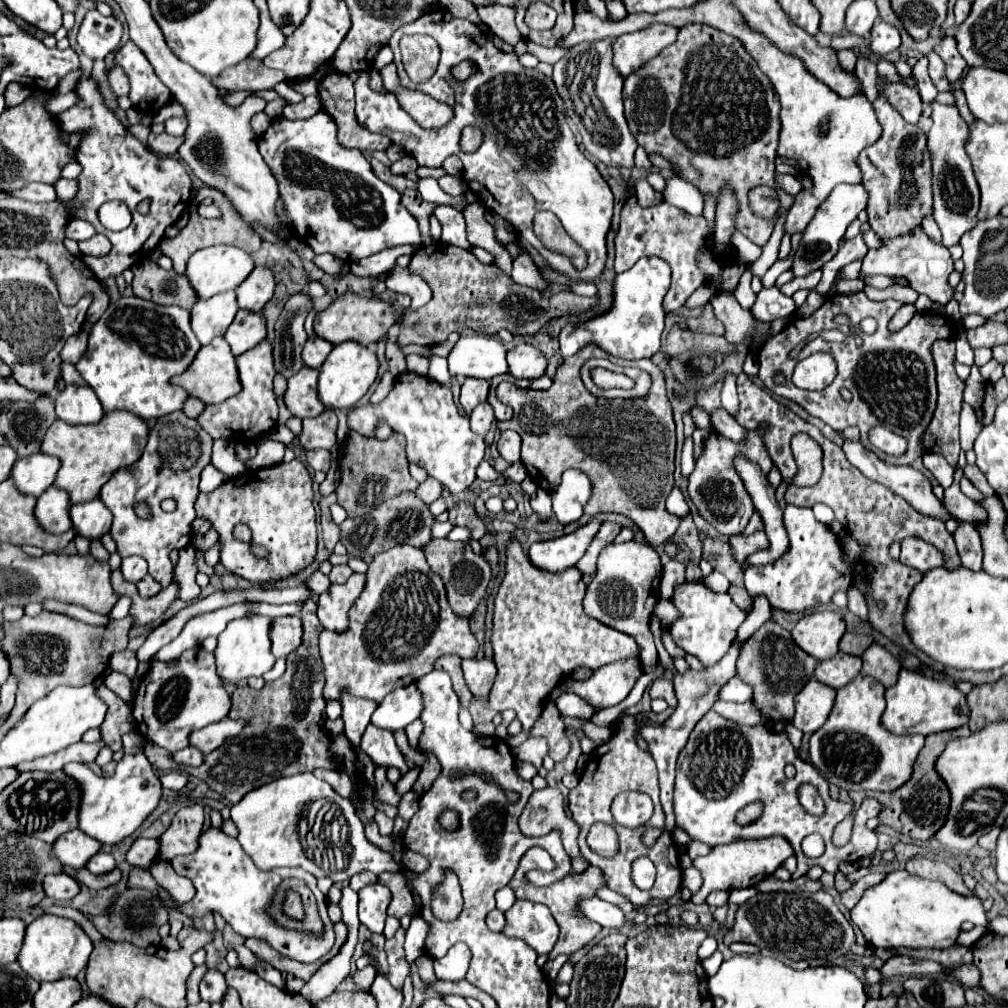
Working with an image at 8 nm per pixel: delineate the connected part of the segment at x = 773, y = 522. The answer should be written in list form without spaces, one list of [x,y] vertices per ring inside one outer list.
[[[736,455],[734,467],[736,467],[740,479],[744,481],[744,487],[750,493],[754,507],[762,515],[764,531],[770,541],[770,545],[764,551],[752,553],[746,561],[750,565],[774,563],[776,559],[782,559],[790,547],[788,533],[786,533],[784,519],[782,519],[782,509],[776,499],[776,489],[770,485],[768,475],[760,469],[760,465],[752,463],[750,459],[744,459],[744,455]]]

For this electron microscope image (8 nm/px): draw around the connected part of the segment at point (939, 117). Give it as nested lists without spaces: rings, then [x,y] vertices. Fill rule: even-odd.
[[[932,103],[932,129],[928,133],[928,147],[932,153],[932,187],[934,187],[934,221],[942,231],[944,247],[958,245],[960,237],[968,233],[978,223],[980,209],[980,189],[972,173],[970,159],[964,151],[964,141],[968,139],[968,125],[960,117],[958,107]]]

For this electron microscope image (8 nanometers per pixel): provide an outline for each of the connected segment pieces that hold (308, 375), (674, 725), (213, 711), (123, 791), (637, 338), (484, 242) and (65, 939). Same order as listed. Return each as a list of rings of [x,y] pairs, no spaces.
[[[302,367],[292,379],[288,379],[288,391],[284,395],[284,403],[292,415],[316,417],[330,407],[324,407],[318,397],[318,369]]]
[[[732,643],[730,651],[720,659],[720,663],[706,667],[706,669],[688,669],[686,673],[674,673],[672,683],[674,683],[674,691],[676,691],[676,699],[678,699],[678,707],[674,709],[672,717],[668,717],[662,725],[647,723],[641,727],[642,737],[648,743],[648,749],[658,765],[658,773],[660,773],[660,801],[662,801],[662,809],[666,813],[666,829],[672,831],[674,829],[674,811],[672,811],[672,793],[674,793],[674,773],[676,773],[676,757],[678,753],[684,749],[690,731],[694,729],[694,725],[698,723],[698,719],[718,701],[718,693],[724,687],[724,683],[728,679],[732,679],[736,675],[736,659],[740,653],[740,643]]]
[[[204,647],[186,649],[172,661],[152,661],[132,705],[138,731],[154,745],[172,753],[190,745],[188,737],[192,731],[224,719],[230,707],[230,695],[216,673],[216,659]]]
[[[128,731],[124,737],[124,757],[118,761],[118,769],[112,777],[97,776],[83,763],[68,763],[63,771],[75,779],[82,791],[82,805],[80,805],[80,821],[78,827],[102,841],[104,845],[120,843],[124,837],[132,835],[142,821],[158,807],[162,799],[162,785],[160,779],[154,775],[150,761],[144,755],[144,737],[138,731]]]
[[[658,257],[640,259],[630,271],[624,271],[614,277],[614,301],[612,307],[582,323],[566,325],[558,335],[562,357],[570,357],[588,343],[598,343],[609,355],[625,360],[640,360],[652,357],[660,349],[660,335],[664,329],[664,309],[662,301],[670,287],[670,267]]]
[[[472,203],[464,209],[464,219],[466,219],[466,237],[472,247],[482,247],[490,251],[496,257],[496,265],[504,271],[512,271],[512,259],[506,251],[504,245],[500,245],[494,237],[492,225],[484,219],[484,207],[480,203]]]
[[[44,913],[28,925],[24,945],[18,955],[18,963],[38,983],[56,981],[64,977],[76,977],[86,967],[92,949],[94,945],[90,937],[84,933],[84,929],[76,921]]]

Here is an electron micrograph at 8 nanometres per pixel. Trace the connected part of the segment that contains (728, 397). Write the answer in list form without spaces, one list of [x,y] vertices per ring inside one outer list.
[[[728,375],[724,385],[722,385],[722,407],[730,413],[730,417],[736,417],[736,411],[738,411],[738,393],[736,393],[734,375]]]

